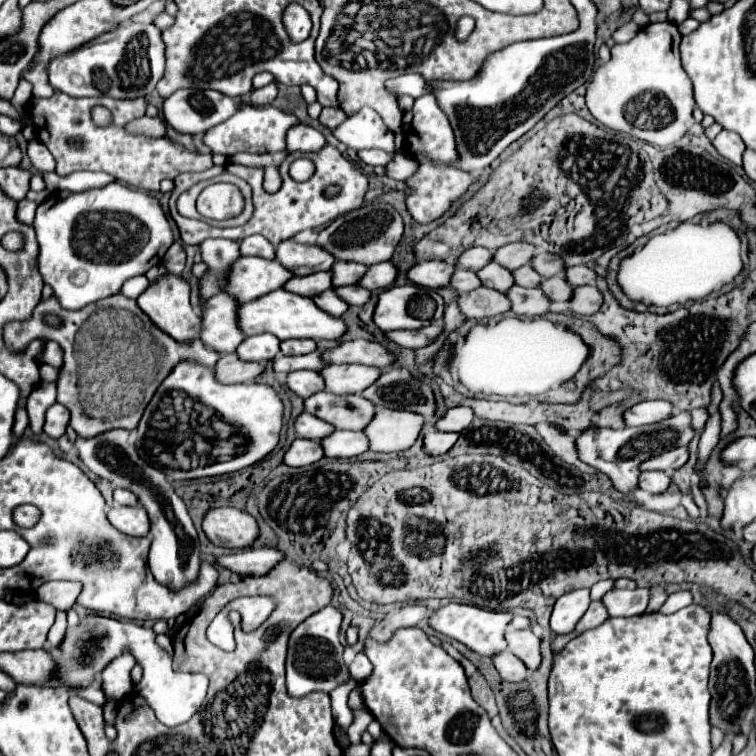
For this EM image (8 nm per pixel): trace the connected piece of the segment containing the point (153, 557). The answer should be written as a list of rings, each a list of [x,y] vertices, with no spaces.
[[[112,430],[110,434],[100,434],[100,438],[78,438],[74,446],[78,448],[78,454],[88,470],[102,478],[108,478],[114,486],[132,490],[140,498],[140,504],[146,508],[150,518],[152,546],[148,554],[148,566],[154,578],[174,590],[192,582],[200,568],[200,542],[196,536],[196,528],[188,516],[182,498],[174,492],[172,482],[136,454],[132,432]]]

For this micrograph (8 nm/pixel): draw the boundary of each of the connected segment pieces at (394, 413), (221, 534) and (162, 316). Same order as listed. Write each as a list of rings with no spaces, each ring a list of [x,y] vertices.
[[[376,408],[376,414],[364,428],[372,452],[400,452],[410,448],[424,424],[420,414],[408,410]]]
[[[210,508],[204,514],[202,530],[212,544],[226,548],[250,546],[258,536],[256,520],[238,508]]]
[[[170,272],[162,274],[156,282],[148,284],[148,288],[138,296],[138,306],[152,318],[152,322],[156,326],[160,326],[160,330],[164,330],[172,338],[186,342],[186,340],[194,340],[198,336],[200,316],[196,312],[192,312],[190,284],[182,276],[176,276],[176,274],[170,274]]]

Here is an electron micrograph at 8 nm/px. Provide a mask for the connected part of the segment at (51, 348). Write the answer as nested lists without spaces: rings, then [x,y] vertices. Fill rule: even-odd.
[[[46,342],[44,354],[42,354],[42,362],[50,364],[54,368],[62,366],[62,350],[60,350],[60,346],[56,342]]]

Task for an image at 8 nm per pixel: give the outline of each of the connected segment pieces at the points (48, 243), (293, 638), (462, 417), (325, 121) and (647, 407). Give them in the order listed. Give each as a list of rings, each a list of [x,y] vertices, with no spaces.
[[[120,182],[108,184],[104,188],[92,188],[80,194],[56,192],[50,194],[36,210],[34,230],[40,244],[40,274],[46,284],[52,286],[66,310],[78,310],[100,298],[108,298],[120,292],[120,286],[132,278],[146,274],[152,266],[160,264],[164,252],[170,248],[172,230],[158,204],[158,200],[146,192],[132,190]]]
[[[324,606],[322,610],[308,616],[302,624],[298,624],[288,640],[288,656],[286,656],[286,686],[290,696],[304,696],[314,690],[330,692],[334,686],[344,682],[350,674],[342,662],[342,644],[340,644],[340,624],[342,614],[338,608]]]
[[[456,406],[456,408],[446,410],[446,414],[438,418],[434,422],[434,428],[440,432],[462,432],[464,428],[470,426],[472,418],[474,418],[474,412],[470,408]]]
[[[322,108],[322,114],[320,114],[320,122],[322,126],[326,128],[332,128],[332,126],[338,126],[340,122],[344,122],[346,114],[340,110],[340,108]]]
[[[660,400],[638,402],[622,414],[622,420],[624,420],[624,426],[644,426],[644,424],[654,424],[668,418],[672,410],[674,406],[670,402],[660,402]]]

